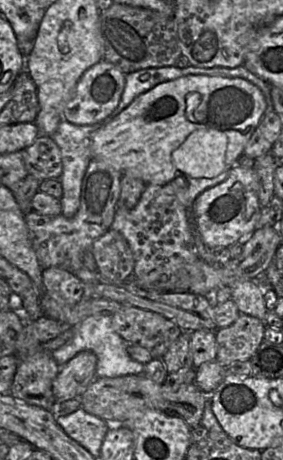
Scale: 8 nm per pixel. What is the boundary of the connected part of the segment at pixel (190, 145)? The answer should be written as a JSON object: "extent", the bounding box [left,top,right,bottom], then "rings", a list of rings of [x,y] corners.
{"extent":[91,75,267,208],"rings":[[[187,75],[180,77],[175,80],[161,83],[141,94],[115,119],[94,132],[91,139],[92,159],[102,161],[112,168],[123,172],[123,174],[132,174],[145,181],[147,184],[162,185],[181,177],[184,181],[185,205],[187,208],[192,208],[196,198],[202,192],[223,182],[228,177],[230,170],[238,164],[238,160],[243,155],[246,144],[258,127],[266,109],[267,103],[264,94],[257,86],[246,79],[208,75]]]}

